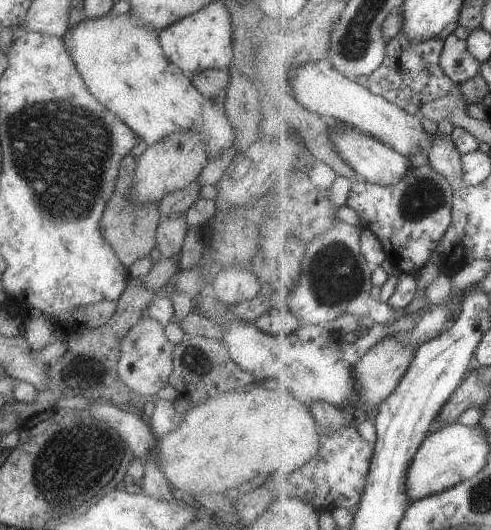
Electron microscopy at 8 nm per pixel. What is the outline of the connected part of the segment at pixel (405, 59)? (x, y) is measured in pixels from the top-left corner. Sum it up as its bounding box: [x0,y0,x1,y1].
[370,31,455,114]

